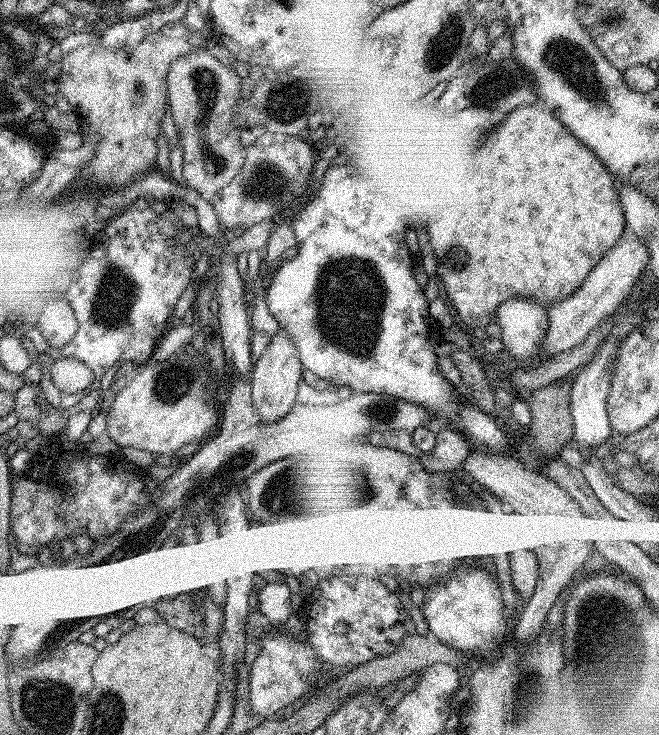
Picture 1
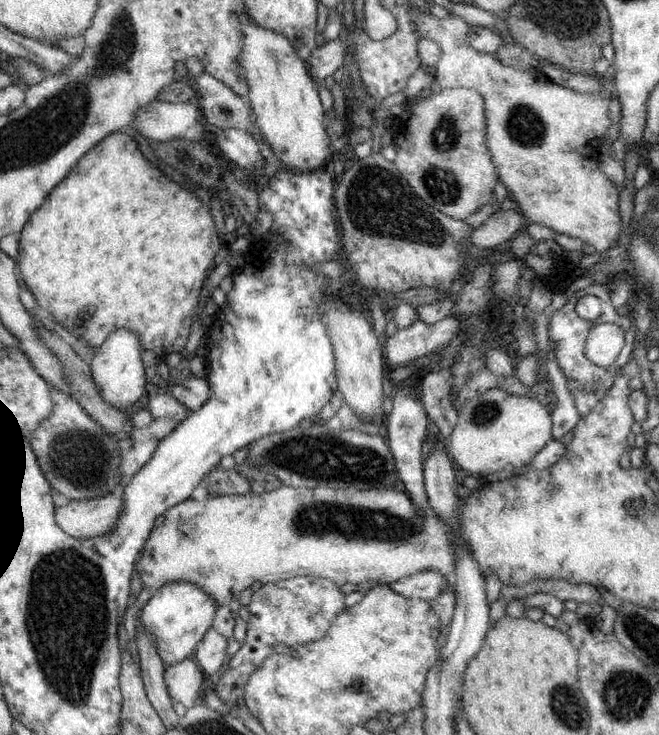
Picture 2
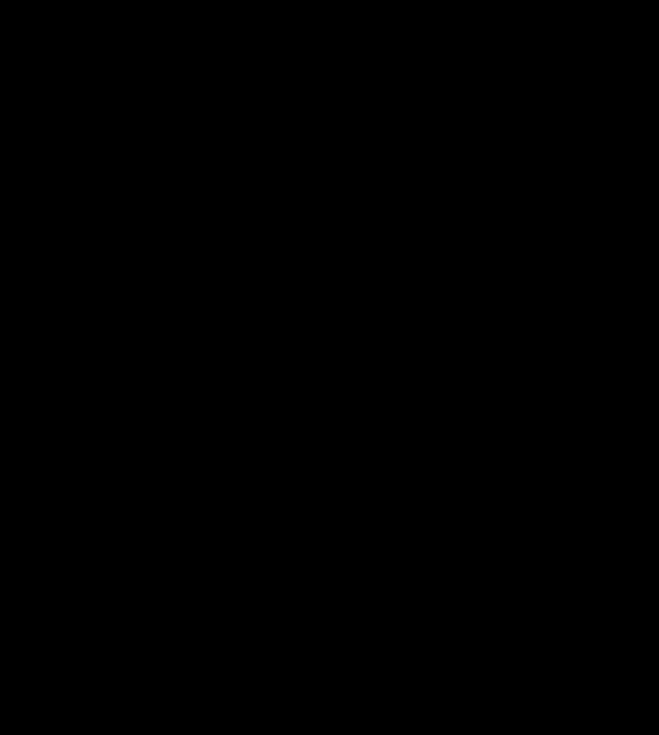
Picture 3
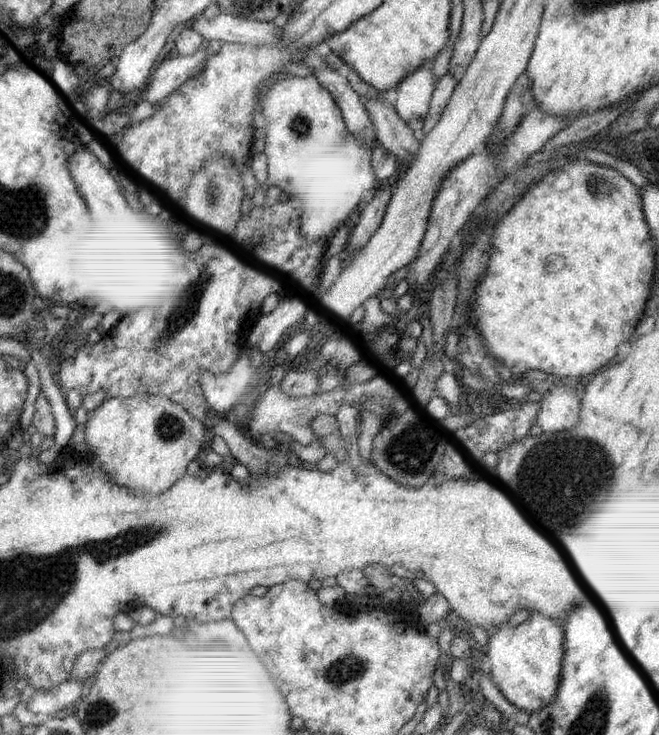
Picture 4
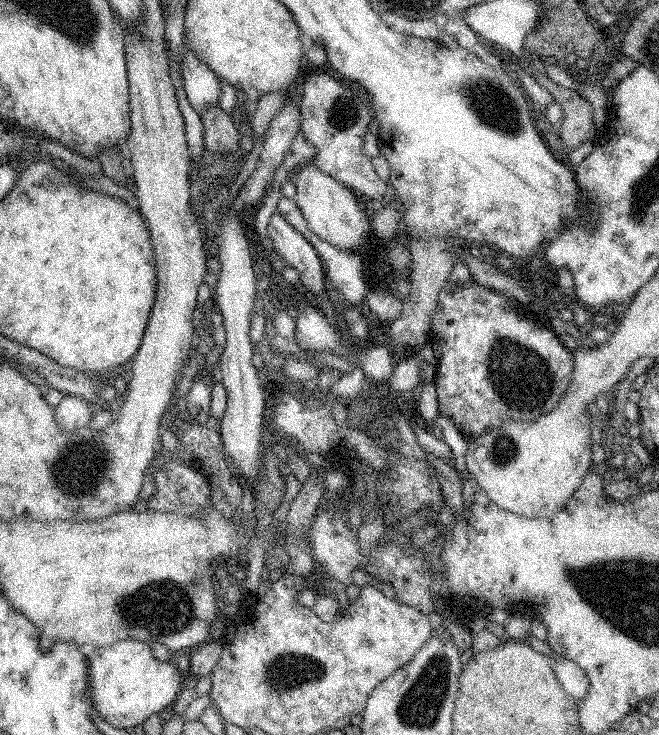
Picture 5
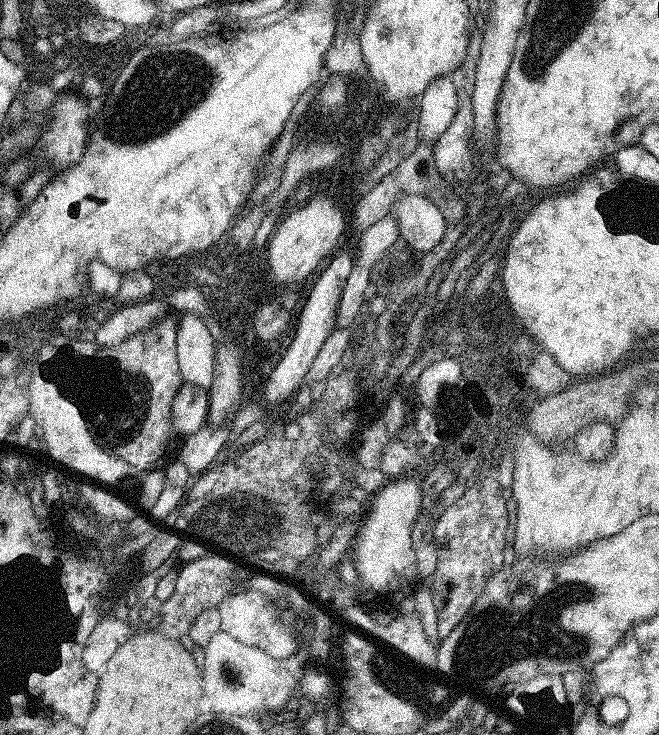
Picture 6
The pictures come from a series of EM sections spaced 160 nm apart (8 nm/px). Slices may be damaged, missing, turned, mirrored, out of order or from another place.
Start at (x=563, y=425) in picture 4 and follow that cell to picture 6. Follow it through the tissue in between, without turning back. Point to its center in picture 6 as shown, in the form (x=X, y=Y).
(x=596, y=443)

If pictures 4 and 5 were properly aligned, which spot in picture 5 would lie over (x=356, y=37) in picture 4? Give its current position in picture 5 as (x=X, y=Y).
(x=295, y=30)

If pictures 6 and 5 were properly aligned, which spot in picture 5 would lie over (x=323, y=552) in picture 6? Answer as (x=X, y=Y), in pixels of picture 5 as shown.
(x=316, y=523)

